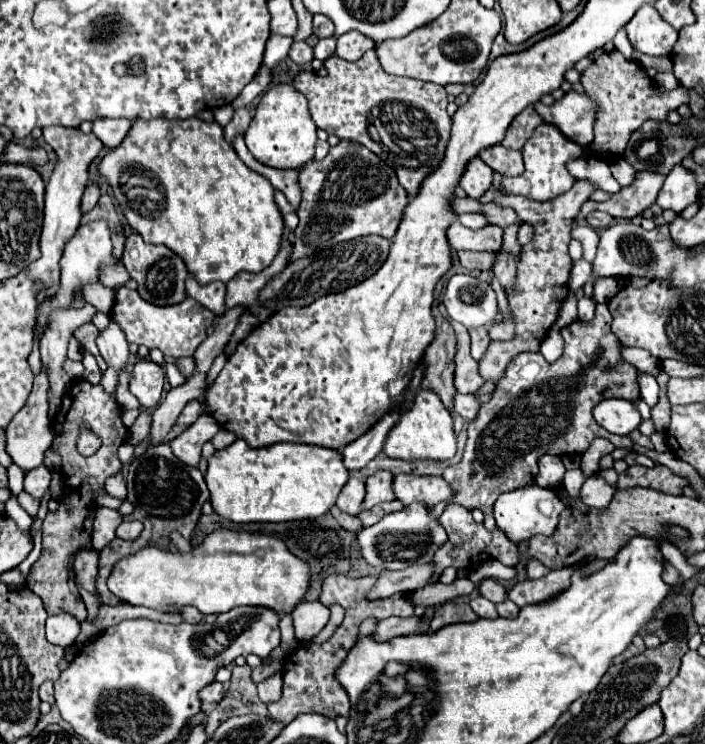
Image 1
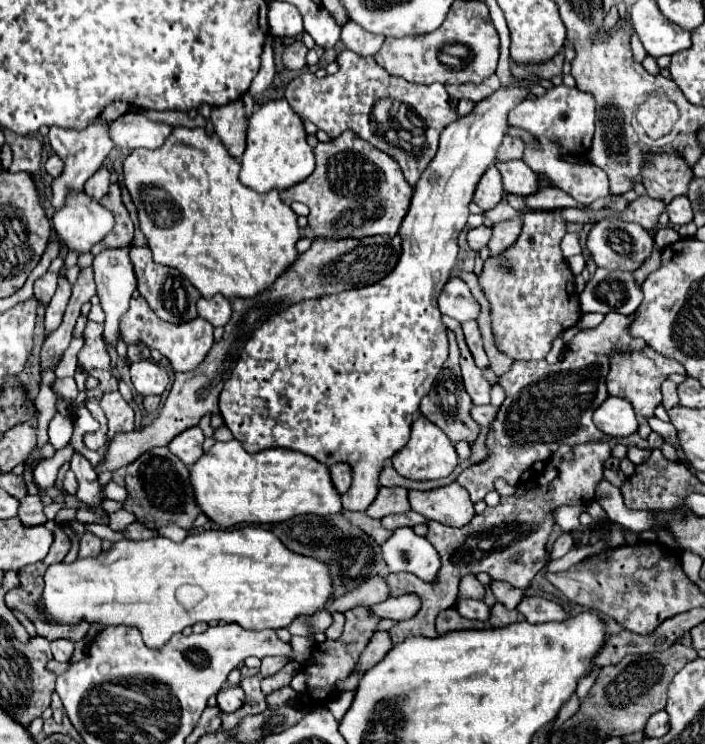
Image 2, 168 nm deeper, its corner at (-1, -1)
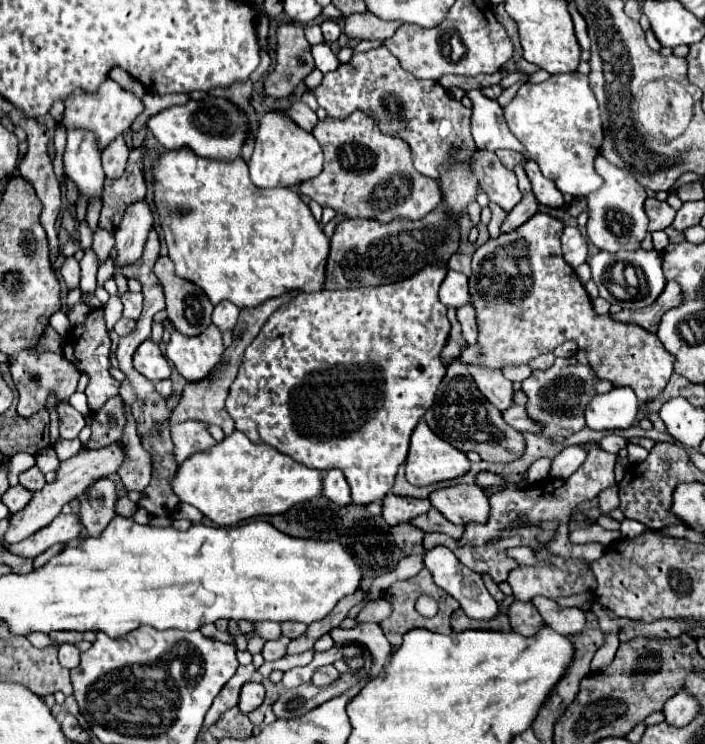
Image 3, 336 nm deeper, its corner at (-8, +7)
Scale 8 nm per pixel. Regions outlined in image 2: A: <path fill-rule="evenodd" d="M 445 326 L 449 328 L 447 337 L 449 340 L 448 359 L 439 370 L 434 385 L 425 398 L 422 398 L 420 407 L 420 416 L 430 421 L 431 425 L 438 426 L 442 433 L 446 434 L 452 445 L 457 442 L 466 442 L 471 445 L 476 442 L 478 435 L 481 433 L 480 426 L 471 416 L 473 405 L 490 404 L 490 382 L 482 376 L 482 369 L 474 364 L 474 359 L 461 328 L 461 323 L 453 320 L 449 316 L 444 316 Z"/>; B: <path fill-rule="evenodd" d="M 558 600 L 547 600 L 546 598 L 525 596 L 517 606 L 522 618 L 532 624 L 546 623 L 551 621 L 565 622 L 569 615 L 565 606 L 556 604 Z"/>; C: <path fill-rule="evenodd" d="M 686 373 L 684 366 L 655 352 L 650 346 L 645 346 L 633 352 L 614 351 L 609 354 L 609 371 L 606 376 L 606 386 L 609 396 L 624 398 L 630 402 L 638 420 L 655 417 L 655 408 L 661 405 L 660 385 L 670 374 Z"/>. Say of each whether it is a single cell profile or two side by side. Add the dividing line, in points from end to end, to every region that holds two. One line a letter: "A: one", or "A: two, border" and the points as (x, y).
A: two, border (449, 331), (452, 332), (456, 341), (459, 354), (458, 365), (463, 387), (473, 404)
B: one
C: one

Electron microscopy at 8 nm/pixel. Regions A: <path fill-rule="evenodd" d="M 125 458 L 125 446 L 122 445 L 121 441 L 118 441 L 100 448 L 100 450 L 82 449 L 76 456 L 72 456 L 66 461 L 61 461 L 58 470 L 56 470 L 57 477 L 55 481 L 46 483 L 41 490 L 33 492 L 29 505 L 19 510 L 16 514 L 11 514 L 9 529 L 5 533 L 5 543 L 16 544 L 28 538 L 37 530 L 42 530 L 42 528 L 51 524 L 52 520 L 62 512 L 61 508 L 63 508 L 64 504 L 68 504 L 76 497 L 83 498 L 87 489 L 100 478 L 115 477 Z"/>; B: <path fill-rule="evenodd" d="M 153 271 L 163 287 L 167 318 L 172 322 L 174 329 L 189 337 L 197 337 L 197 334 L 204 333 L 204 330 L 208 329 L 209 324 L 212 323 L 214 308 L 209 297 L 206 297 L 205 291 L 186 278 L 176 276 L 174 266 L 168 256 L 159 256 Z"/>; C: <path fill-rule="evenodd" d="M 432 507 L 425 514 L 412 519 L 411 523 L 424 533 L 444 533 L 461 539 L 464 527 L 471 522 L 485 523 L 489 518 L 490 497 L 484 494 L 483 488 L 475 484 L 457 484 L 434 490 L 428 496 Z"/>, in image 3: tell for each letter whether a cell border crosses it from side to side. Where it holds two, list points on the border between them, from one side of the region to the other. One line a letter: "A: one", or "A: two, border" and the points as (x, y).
A: one
B: one
C: two, border (431, 507), (434, 507), (452, 523), (464, 526)

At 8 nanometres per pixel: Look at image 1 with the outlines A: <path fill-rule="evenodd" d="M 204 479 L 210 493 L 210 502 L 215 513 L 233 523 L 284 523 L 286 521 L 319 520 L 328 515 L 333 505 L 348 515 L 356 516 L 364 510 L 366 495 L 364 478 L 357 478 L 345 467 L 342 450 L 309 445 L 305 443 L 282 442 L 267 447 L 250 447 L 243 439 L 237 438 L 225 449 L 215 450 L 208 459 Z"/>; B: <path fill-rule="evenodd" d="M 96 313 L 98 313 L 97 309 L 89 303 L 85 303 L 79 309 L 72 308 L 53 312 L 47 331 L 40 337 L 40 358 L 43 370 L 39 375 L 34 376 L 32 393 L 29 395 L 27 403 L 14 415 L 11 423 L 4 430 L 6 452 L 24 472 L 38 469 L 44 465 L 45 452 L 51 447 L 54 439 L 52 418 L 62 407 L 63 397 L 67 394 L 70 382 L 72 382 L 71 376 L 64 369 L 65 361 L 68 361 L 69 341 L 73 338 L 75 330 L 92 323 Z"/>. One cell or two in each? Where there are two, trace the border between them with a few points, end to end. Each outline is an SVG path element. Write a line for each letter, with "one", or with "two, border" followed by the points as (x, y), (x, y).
A: two, border (351, 474), (336, 496), (336, 504)
B: two, border (44, 369), (45, 378), (48, 381), (48, 389), (45, 394), (47, 415), (51, 418)

